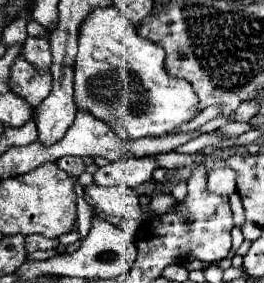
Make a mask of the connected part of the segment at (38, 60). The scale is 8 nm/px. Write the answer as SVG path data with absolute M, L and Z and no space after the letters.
M28 36L24 42L24 50L22 56L36 66L36 70L48 70L50 62L52 62L52 54L50 54L50 40L44 36Z

